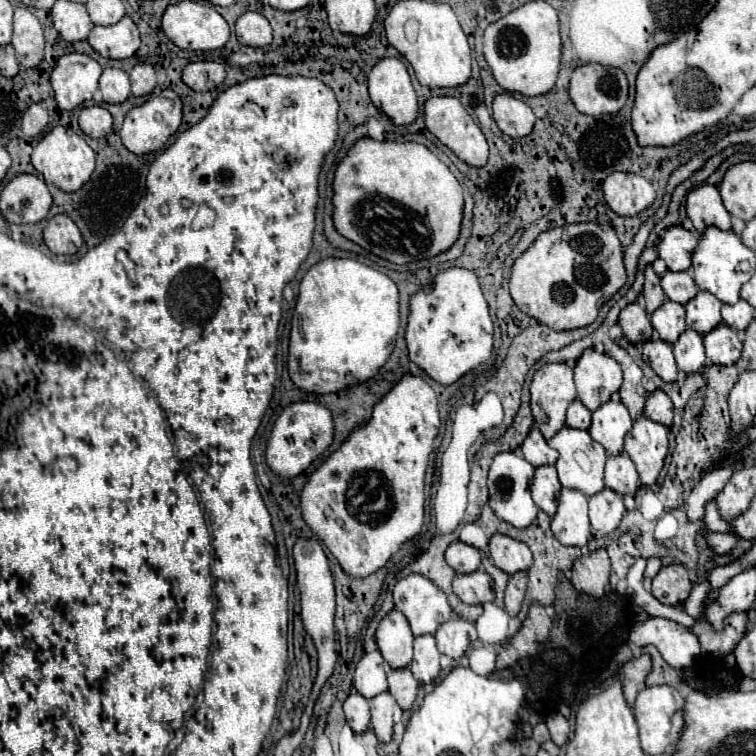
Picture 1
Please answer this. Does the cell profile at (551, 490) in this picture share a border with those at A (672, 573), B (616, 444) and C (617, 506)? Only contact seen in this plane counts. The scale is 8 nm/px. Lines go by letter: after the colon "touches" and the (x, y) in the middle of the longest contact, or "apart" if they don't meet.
A: apart
B: apart
C: apart

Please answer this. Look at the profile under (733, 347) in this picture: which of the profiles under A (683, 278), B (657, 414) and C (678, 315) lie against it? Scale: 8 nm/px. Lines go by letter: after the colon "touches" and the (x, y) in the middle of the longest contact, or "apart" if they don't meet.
A: apart
B: apart
C: apart

